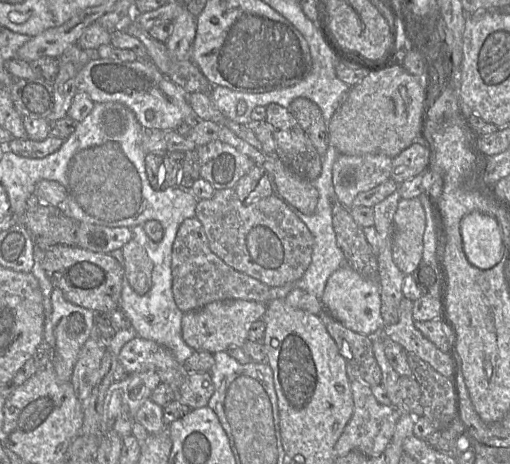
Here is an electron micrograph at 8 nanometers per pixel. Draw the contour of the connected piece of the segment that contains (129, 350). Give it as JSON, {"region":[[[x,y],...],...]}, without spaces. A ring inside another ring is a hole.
{"region":[[[136,336],[122,347],[117,359],[130,374],[155,371],[161,383],[168,384],[175,391],[177,400],[178,390],[188,373],[169,349]]]}

